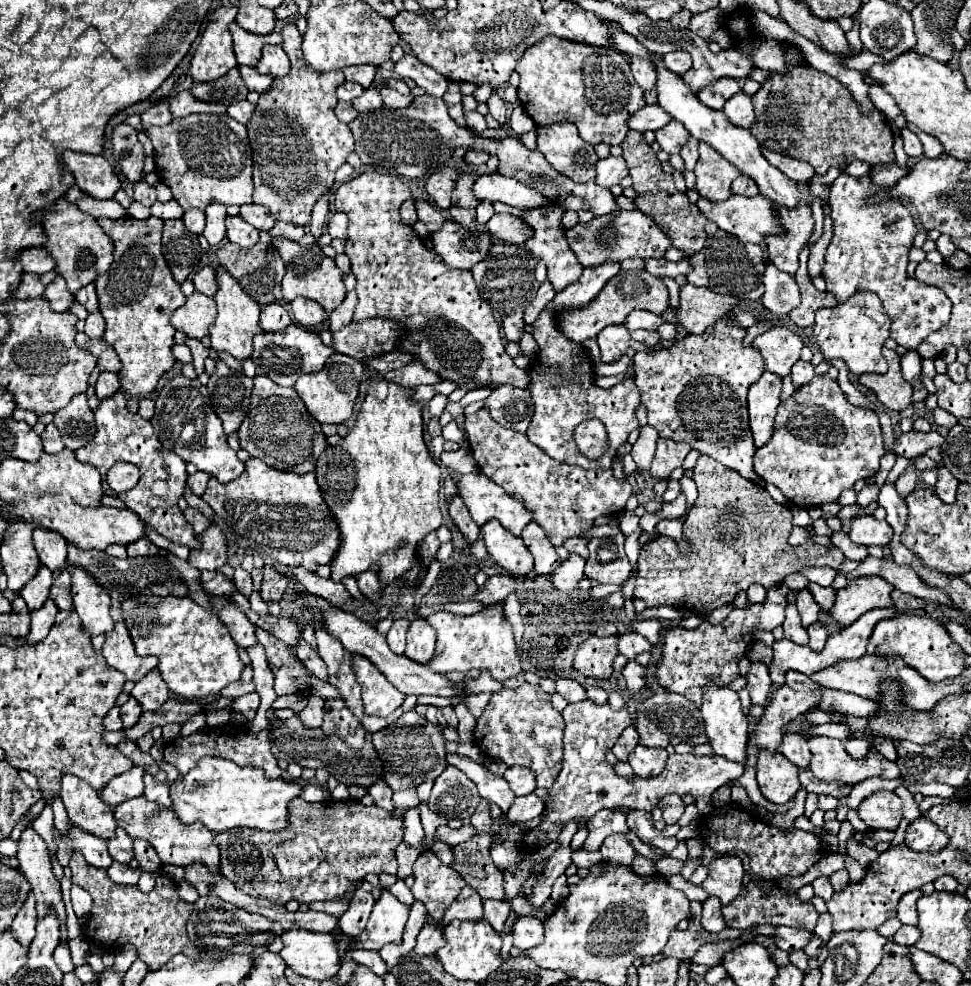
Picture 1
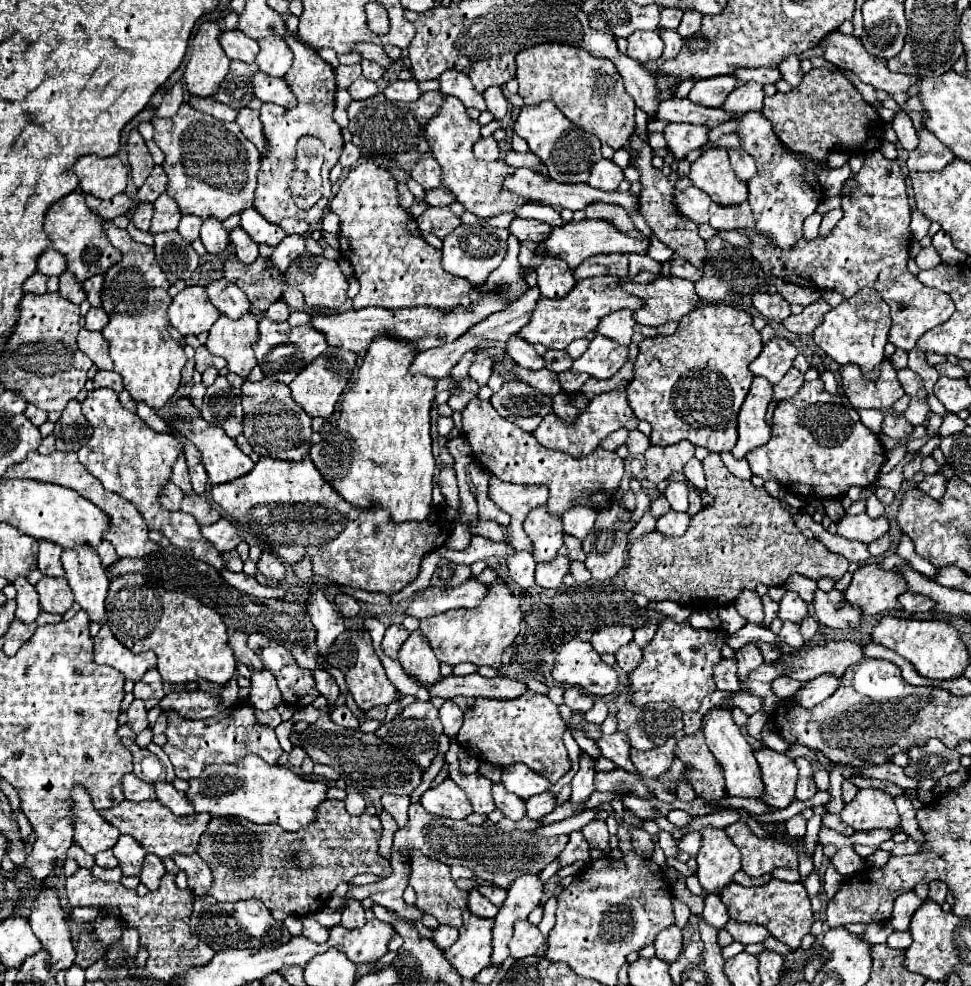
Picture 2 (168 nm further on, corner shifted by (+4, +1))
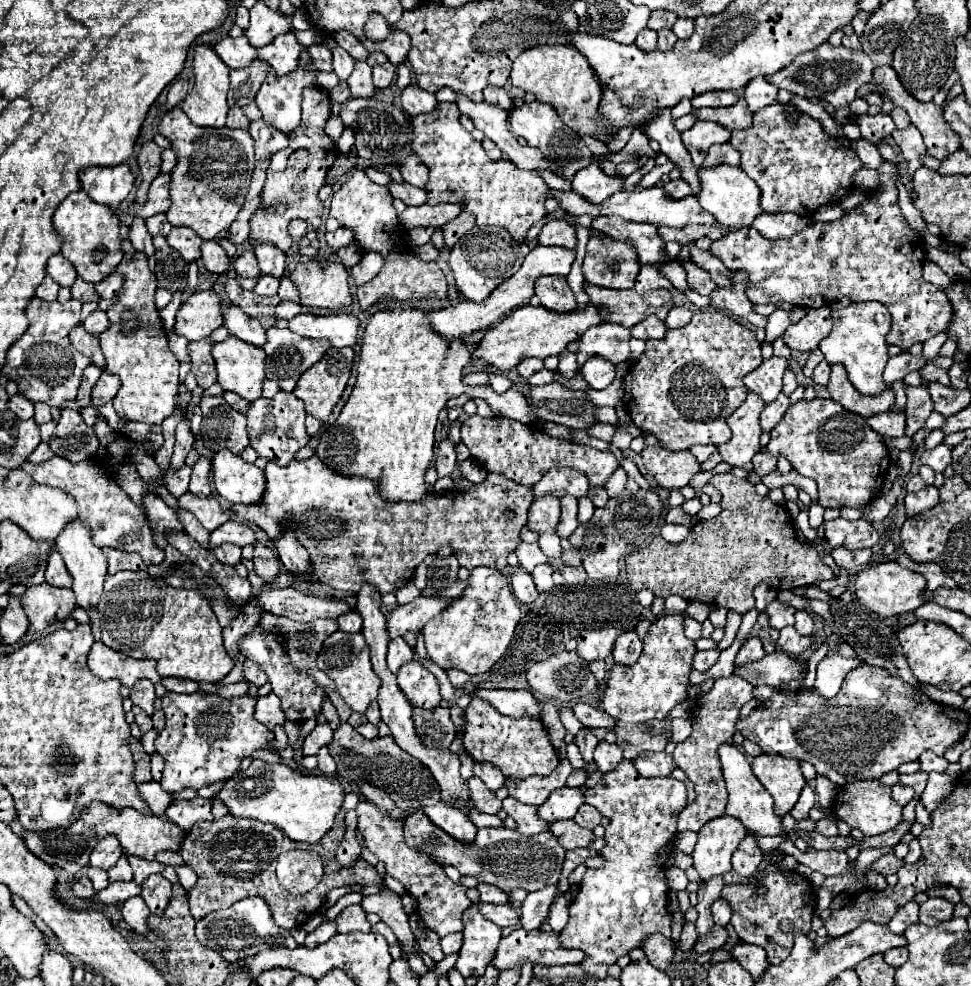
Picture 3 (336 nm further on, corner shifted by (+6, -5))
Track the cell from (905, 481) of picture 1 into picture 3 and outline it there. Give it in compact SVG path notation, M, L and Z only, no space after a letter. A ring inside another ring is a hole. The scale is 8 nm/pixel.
M939 444L939 446L935 446L933 450L925 450L925 452L919 456L919 462L931 466L935 472L943 472L943 470L951 464L951 452L953 452L953 446Z

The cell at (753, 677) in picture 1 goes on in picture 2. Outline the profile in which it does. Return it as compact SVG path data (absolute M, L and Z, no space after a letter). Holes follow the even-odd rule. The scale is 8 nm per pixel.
M745 644L741 650L737 650L737 676L741 682L747 680L747 674L751 670L755 670L755 666L761 666L763 658L761 658L761 652L755 644Z

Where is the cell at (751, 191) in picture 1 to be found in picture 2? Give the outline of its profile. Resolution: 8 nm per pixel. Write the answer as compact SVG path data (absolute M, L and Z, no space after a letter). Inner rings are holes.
M731 150L731 152L729 152L729 158L731 158L731 166L733 166L735 176L737 176L741 182L747 184L747 182L755 176L755 170L757 170L755 160L753 160L747 152L743 152L743 150L739 150L739 152Z

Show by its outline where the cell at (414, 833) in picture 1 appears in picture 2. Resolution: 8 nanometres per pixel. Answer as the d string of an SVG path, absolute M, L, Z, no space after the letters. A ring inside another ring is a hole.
M385 794L381 798L381 804L383 808L395 818L395 822L399 824L399 828L403 828L407 824L407 808L409 808L409 798L407 796L391 796L391 794Z

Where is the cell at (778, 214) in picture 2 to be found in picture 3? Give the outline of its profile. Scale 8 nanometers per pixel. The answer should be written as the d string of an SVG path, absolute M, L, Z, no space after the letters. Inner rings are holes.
M775 102L763 108L755 114L753 126L733 130L729 142L741 154L739 168L761 188L763 210L773 214L795 212L807 216L821 204L841 202L849 194L849 188L853 188L853 174L863 168L853 148L839 146L839 140L827 134L819 120L803 114L793 104ZM789 118L793 118L791 124ZM825 152L831 154L825 156Z

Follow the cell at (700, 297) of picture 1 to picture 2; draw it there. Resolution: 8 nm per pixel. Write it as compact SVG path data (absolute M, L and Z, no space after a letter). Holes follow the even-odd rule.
M659 276L651 284L639 284L635 280L625 280L623 288L645 300L645 306L635 312L635 320L647 326L659 326L665 322L681 322L691 310L695 310L701 298L695 294L693 282L679 280L675 276Z

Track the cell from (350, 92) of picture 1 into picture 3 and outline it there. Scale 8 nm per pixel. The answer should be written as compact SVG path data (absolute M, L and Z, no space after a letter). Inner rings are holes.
M335 46L331 52L333 52L333 70L335 70L335 74L339 76L339 80L347 80L349 74L353 72L353 68L355 68L355 60L341 46Z

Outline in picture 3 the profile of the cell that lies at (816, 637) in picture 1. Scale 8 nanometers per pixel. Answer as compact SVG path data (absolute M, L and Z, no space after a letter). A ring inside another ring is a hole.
M805 610L795 612L795 630L805 636L813 632L813 618L809 616L809 612L805 612Z

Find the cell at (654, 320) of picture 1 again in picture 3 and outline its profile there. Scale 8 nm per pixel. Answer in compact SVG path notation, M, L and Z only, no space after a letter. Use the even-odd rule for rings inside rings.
M601 322L591 326L579 340L577 364L583 366L589 358L601 356L613 364L629 360L629 340L631 334L619 324Z

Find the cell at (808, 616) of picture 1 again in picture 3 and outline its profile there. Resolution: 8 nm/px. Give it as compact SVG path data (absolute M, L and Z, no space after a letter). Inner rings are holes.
M773 600L765 606L765 614L769 616L769 626L775 630L781 630L785 626L793 626L795 624L795 608L789 604L783 604L779 600Z

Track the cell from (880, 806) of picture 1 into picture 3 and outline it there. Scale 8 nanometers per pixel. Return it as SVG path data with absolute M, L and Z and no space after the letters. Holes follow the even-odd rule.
M857 780L837 788L837 794L831 804L835 818L847 822L851 828L861 830L865 836L877 836L895 828L903 818L903 808L891 798L891 788L881 784L881 780Z

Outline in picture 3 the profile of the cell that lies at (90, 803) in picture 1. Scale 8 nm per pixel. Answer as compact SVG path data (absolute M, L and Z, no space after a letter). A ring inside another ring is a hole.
M107 836L105 840L101 840L95 850L91 852L91 860L89 864L93 868L99 868L99 870L109 870L117 864L117 860L123 856L123 850L119 846L119 840L115 836Z

